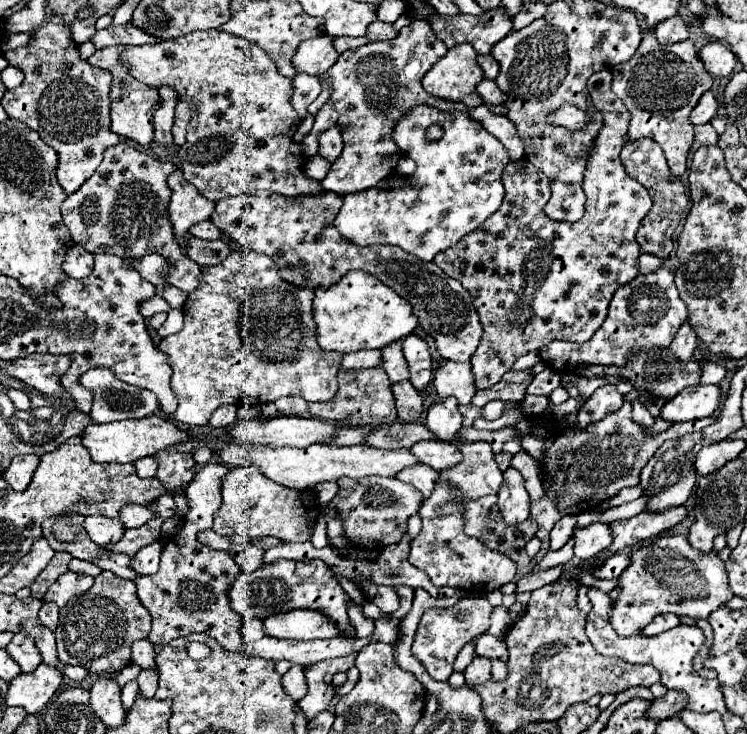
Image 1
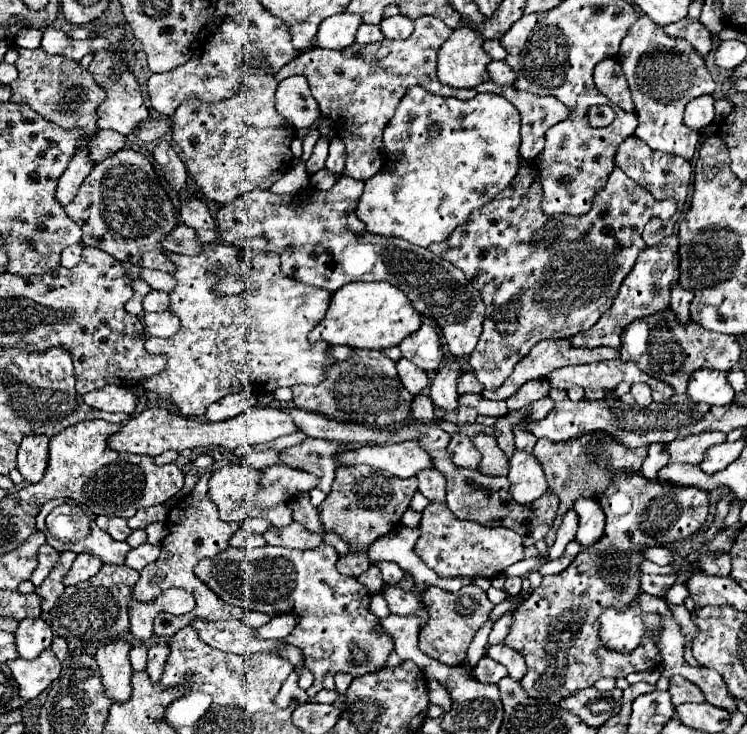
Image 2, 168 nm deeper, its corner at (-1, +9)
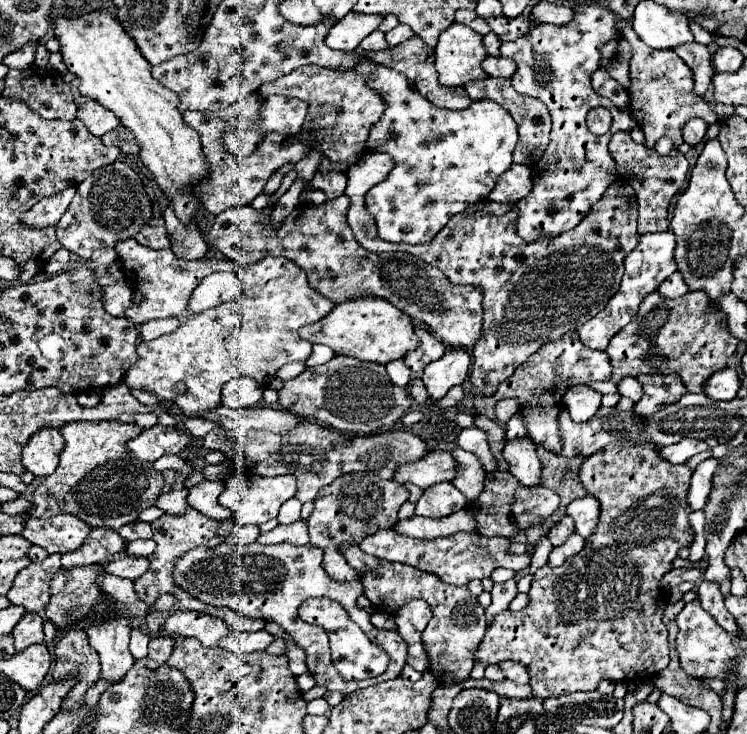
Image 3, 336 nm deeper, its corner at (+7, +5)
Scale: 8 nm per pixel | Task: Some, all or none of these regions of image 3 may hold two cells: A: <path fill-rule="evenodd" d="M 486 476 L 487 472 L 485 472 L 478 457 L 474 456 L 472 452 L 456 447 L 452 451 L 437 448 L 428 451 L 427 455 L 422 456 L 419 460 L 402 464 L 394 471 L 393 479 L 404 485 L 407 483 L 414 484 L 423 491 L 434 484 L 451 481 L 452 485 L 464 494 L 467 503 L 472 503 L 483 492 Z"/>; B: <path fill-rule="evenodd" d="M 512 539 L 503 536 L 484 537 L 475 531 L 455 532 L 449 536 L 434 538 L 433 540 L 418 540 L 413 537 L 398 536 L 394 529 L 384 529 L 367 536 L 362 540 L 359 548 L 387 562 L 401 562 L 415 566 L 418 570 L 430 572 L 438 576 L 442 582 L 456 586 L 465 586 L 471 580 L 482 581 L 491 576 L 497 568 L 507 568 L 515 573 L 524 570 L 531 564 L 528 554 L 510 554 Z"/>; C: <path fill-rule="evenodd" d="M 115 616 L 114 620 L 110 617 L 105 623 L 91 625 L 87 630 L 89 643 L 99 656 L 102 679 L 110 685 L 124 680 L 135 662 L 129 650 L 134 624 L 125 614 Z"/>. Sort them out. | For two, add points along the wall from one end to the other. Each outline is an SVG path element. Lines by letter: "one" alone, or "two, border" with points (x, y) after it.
A: two, border (450, 451), (449, 454), (456, 463), (456, 474), (450, 480)
B: one
C: one

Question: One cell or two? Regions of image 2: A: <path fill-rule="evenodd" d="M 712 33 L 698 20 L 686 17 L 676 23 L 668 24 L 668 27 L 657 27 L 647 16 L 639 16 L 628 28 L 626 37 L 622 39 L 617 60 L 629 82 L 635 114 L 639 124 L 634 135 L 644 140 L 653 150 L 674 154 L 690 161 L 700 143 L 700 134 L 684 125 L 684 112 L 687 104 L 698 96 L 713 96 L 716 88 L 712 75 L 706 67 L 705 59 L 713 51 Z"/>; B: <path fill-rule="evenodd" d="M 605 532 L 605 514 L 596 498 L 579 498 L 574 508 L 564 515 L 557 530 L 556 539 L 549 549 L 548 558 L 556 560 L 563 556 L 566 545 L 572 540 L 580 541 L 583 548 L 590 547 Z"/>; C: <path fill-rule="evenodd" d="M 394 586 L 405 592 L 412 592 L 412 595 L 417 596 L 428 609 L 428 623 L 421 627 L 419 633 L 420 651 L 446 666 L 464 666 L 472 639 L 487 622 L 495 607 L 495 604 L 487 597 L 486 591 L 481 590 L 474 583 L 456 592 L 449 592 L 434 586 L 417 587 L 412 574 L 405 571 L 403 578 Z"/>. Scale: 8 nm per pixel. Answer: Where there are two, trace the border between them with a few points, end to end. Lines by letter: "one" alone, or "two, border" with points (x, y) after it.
A: two, border (663, 29), (669, 35), (685, 39), (704, 59)
B: two, border (573, 509), (578, 519), (575, 538)
C: one

